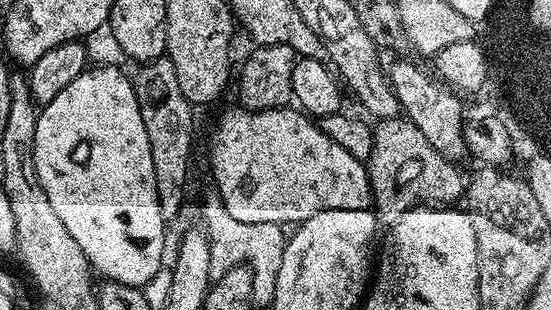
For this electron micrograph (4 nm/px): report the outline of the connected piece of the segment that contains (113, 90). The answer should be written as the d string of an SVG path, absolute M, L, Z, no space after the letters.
M95 67L85 70L77 81L69 81L53 101L42 104L38 112L37 133L35 134L35 160L37 161L37 177L41 177L41 189L45 189L45 197L53 205L53 213L64 223L65 229L81 245L81 253L91 262L96 272L103 274L104 280L129 285L140 289L146 288L147 282L159 271L163 263L163 246L167 243L165 220L161 213L161 205L157 201L157 177L153 177L153 153L149 149L149 133L145 133L145 121L141 121L141 109L135 96L135 85L130 78L127 79L115 67Z

